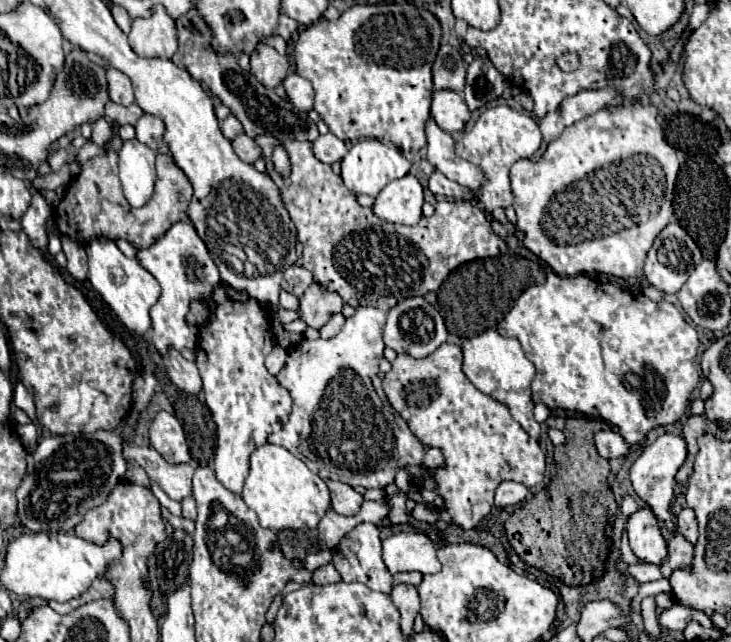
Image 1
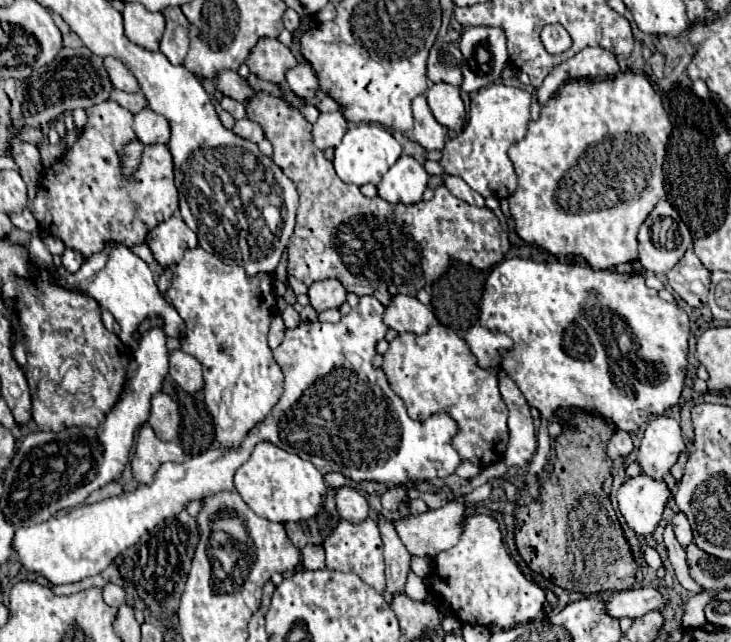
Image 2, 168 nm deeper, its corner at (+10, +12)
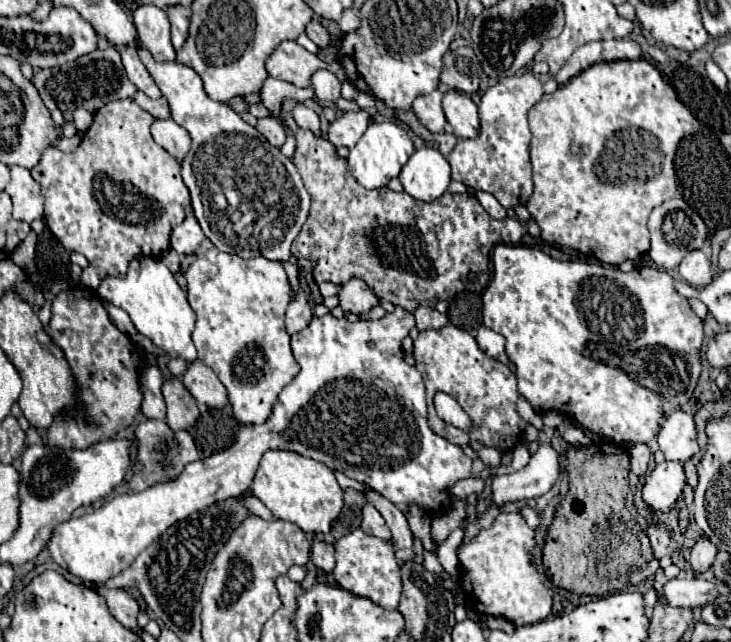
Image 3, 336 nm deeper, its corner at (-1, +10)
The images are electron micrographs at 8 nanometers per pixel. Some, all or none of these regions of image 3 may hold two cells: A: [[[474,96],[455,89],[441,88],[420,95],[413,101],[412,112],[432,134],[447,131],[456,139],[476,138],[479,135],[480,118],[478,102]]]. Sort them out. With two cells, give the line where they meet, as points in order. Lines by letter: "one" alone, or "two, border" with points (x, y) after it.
A: two, border (443, 90), (441, 108), (449, 127)

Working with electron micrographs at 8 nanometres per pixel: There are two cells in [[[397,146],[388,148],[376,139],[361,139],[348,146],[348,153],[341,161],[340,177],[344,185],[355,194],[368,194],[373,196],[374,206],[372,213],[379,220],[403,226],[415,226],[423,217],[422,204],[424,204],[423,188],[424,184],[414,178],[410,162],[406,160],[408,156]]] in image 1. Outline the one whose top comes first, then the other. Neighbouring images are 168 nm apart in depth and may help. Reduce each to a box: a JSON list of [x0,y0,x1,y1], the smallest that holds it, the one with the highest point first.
[[340,139,412,197],[371,174,424,226]]

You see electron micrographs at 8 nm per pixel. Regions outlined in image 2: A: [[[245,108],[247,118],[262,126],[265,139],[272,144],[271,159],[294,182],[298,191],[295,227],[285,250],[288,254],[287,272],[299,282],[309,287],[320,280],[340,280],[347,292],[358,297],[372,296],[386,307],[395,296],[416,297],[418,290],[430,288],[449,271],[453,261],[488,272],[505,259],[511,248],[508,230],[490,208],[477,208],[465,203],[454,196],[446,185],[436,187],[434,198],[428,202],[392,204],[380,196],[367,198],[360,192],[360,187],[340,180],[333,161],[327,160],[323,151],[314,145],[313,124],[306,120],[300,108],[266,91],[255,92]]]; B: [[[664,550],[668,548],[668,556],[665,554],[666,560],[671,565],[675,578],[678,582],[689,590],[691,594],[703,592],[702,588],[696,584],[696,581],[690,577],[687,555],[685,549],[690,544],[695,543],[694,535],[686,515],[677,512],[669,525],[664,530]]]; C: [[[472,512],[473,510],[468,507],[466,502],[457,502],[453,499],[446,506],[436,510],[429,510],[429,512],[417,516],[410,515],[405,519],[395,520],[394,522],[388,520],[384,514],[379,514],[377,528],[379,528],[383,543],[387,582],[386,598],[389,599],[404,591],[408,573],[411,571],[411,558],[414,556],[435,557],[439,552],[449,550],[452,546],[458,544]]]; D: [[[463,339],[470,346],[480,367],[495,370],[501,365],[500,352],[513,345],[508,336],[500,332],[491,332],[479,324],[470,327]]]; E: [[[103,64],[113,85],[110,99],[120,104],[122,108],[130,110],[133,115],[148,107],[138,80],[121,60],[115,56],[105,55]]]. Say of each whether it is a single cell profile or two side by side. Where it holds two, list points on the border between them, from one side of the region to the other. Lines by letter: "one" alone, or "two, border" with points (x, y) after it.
A: one
B: two, border (669, 525), (672, 528), (675, 539), (684, 549)
C: two, border (394, 522), (395, 529), (403, 545), (413, 556)
D: one
E: two, border (113, 89), (122, 89), (128, 92), (140, 91)

